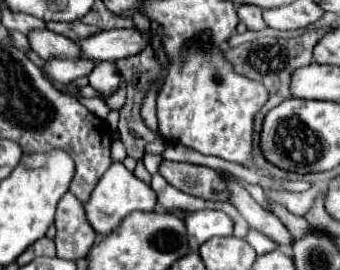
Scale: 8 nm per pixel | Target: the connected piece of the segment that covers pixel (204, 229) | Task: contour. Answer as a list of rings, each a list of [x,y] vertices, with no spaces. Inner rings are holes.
[[[194,211],[184,217],[186,225],[186,237],[190,249],[198,249],[202,243],[206,243],[210,237],[226,237],[232,235],[232,219],[222,211]]]

